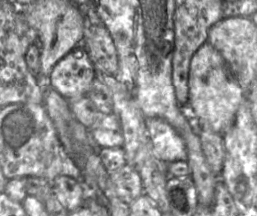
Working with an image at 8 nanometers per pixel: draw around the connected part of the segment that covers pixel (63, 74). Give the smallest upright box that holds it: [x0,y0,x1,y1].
[47,45,95,101]

